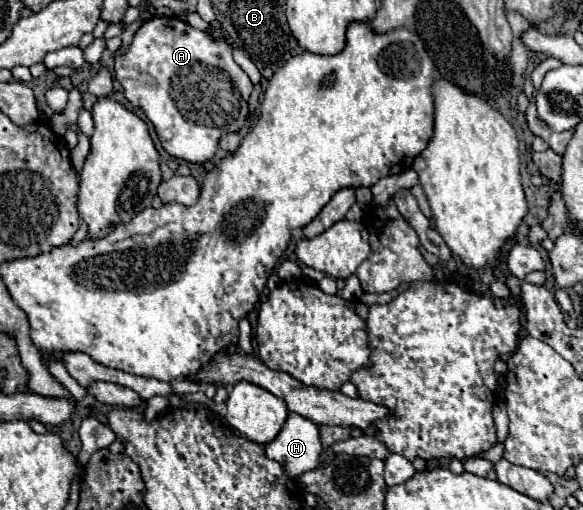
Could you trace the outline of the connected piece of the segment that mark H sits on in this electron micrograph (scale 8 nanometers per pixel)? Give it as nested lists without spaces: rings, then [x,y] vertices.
[[[289,413],[279,435],[265,445],[265,455],[281,463],[291,477],[299,477],[305,471],[319,467],[319,453],[323,445],[313,421]]]

